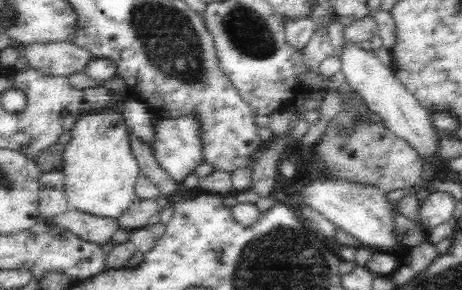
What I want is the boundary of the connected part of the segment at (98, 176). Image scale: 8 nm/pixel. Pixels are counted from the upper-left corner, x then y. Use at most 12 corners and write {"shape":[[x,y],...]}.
{"shape":[[115,109],[81,115],[61,171],[70,209],[118,219],[139,164]]}

